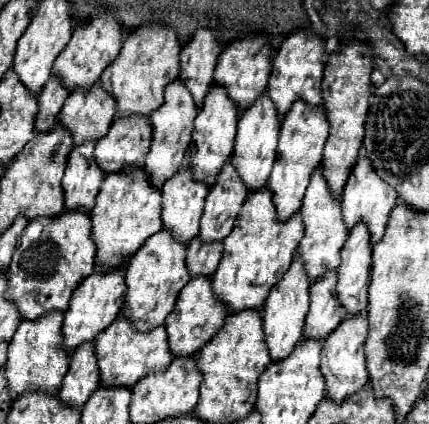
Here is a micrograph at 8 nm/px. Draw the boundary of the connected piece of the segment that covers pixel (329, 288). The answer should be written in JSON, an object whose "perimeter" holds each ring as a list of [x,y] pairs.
{"perimeter":[[[335,270],[325,274],[325,280],[317,280],[311,284],[311,308],[305,320],[303,328],[303,340],[307,338],[317,338],[325,340],[345,318],[345,310],[337,300],[335,294],[335,284],[337,284],[337,274]]]}

